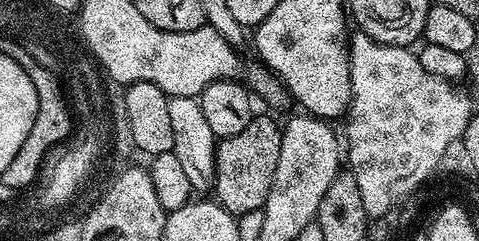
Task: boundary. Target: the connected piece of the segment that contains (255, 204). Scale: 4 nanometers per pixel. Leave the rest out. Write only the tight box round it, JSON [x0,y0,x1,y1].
[214,115,282,215]

